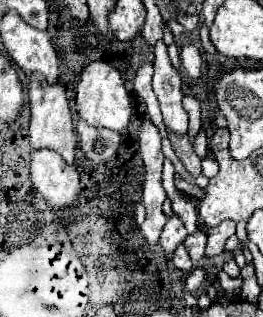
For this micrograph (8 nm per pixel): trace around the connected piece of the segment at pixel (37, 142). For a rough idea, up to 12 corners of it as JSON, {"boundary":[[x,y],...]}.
{"boundary":[[29,77],[31,147],[75,165],[77,137],[61,85]]}

